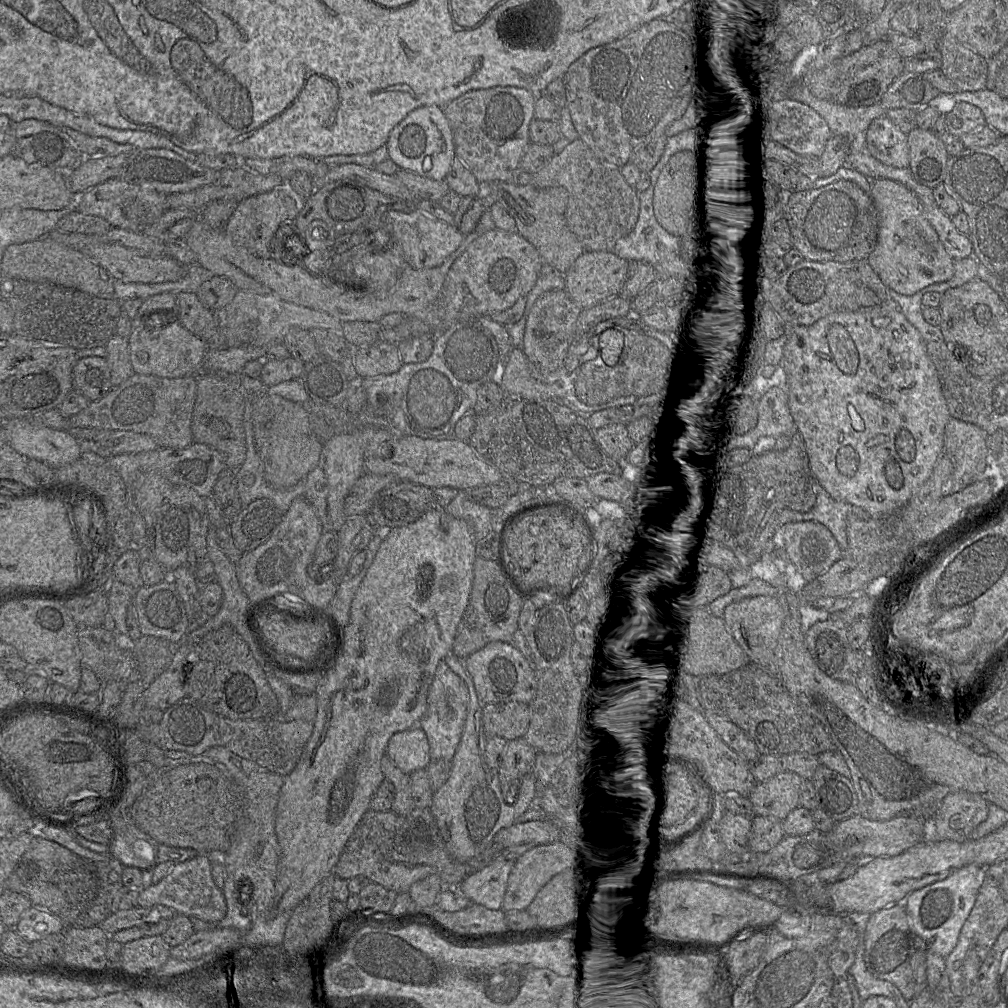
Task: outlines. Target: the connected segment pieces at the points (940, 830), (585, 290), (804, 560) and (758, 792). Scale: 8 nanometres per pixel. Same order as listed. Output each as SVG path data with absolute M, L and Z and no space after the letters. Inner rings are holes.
M951 792L941 801L940 809L925 824L925 841L951 840L964 842L987 818L989 803L979 794Z
M585 250L567 269L565 290L582 309L619 295L628 277L630 261L613 250Z
M802 521L781 525L772 538L775 548L784 548L790 562L810 582L823 575L838 560L843 557L837 541L832 533L821 523Z
M782 770L768 780L756 783L748 795L754 815L784 820L799 806L803 780L794 772Z

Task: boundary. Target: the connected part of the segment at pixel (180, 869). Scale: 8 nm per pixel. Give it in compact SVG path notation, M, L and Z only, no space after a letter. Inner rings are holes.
M205 854L174 865L171 871L158 883L139 890L137 907L167 906L188 917L196 917L206 922L222 920L227 913L224 894L212 877L211 859Z

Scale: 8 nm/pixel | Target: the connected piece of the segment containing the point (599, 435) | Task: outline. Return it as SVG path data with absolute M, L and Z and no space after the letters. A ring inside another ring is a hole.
M612 423L596 429L596 439L604 452L615 460L629 460L629 452L636 441L625 423Z

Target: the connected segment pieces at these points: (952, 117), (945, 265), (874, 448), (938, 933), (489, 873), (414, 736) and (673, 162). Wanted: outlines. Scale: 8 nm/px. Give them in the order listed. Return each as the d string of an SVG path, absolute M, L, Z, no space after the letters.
M957 102L946 114L947 134L959 138L986 125L980 108L967 102Z
M878 179L873 181L872 190L871 190L871 198L876 206L877 212L878 212L878 237L876 246L873 250L873 252L868 257L868 262L871 266L871 268L874 270L874 272L879 276L881 281L885 284L885 286L898 294L910 296L913 295L922 289L935 284L935 283L941 283L950 280L954 275L954 259L947 253L947 251L944 248L944 245L939 239L939 236L934 229L934 227L930 224L929 220L926 218L921 203L917 196L908 189L905 185L896 182L894 180L889 179Z
M892 299L853 312L832 313L811 326L787 329L780 360L780 387L786 389L789 411L804 441L810 471L814 479L832 498L860 507L872 517L889 516L904 507L931 476L938 459L944 453L944 432L951 415L937 369L927 354L926 344L920 332L907 320Z
M979 865L964 866L948 878L911 892L903 904L914 932L927 944L927 951L947 957L955 948L959 935L984 882L984 869Z
M515 854L499 855L483 869L468 875L460 883L460 891L472 903L501 909L508 879L518 857Z
M419 726L398 732L389 740L387 754L404 773L426 769L431 762L427 736Z
M692 150L673 154L663 167L653 195L654 215L660 225L669 233L686 237L689 235L689 214L697 199L702 184L702 157Z

